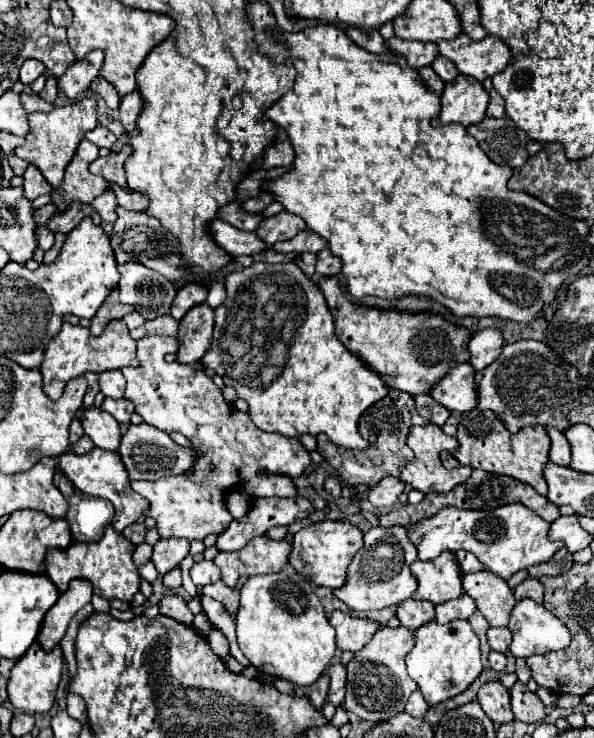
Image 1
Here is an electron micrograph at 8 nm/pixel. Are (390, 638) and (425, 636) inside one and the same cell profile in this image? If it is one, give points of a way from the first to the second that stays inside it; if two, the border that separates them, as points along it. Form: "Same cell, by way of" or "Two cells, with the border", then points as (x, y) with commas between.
Two cells, with the border (414, 632), (415, 643), (413, 649), (407, 654), (405, 662), (408, 675), (418, 684), (418, 690)

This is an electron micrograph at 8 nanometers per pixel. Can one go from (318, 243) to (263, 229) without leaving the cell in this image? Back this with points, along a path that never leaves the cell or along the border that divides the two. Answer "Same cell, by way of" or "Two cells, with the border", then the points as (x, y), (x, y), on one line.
Two cells, with the border (272, 248), (274, 243), (291, 239), (295, 237), (295, 234), (302, 232), (306, 228)

